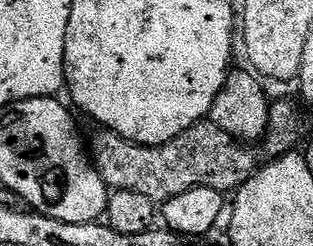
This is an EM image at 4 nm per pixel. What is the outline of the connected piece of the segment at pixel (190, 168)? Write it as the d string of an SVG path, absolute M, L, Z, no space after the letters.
M209 120L196 122L190 128L186 128L186 132L182 132L177 138L161 146L138 146L135 142L127 142L125 138L119 138L113 130L101 129L99 133L100 135L93 142L90 142L90 157L96 166L96 171L102 176L102 180L112 190L142 192L142 196L150 196L150 200L157 204L169 202L174 196L178 196L195 186L214 188L221 192L235 192L258 169L256 154L252 151L253 147L235 141Z

